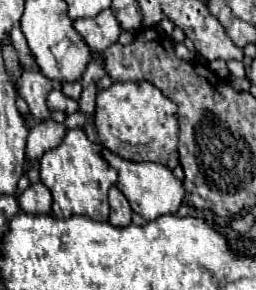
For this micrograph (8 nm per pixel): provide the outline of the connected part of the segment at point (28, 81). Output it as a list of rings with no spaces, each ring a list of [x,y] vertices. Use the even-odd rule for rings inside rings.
[[[21,67],[21,77],[17,79],[17,95],[27,101],[29,111],[37,121],[49,119],[47,95],[53,89],[53,85],[55,83],[43,73],[33,71],[29,67]]]

